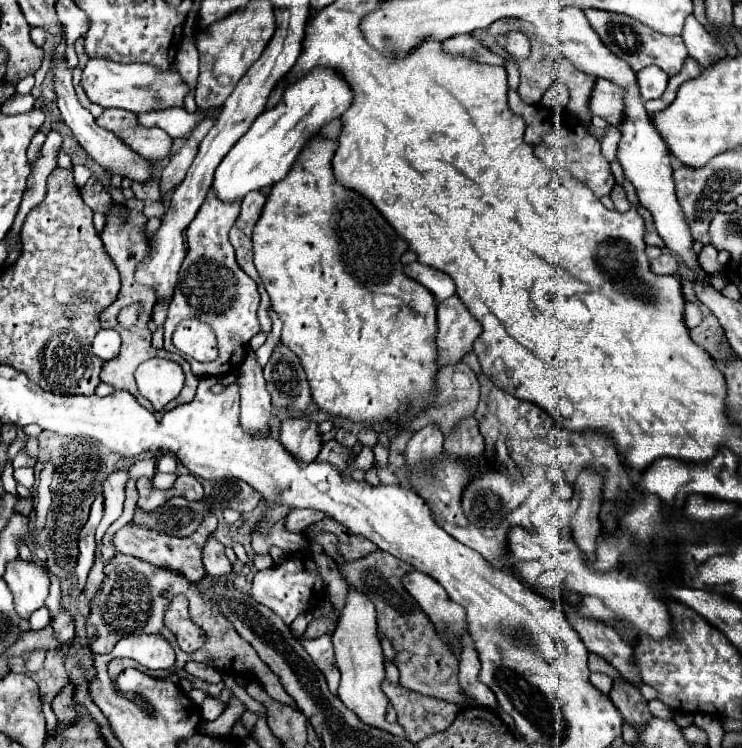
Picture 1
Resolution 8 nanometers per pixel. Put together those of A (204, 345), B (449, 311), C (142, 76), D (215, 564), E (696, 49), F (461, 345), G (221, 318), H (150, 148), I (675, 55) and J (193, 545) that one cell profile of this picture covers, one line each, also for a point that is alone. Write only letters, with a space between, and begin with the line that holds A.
A
B F
C
D
E
G
H
I
J

